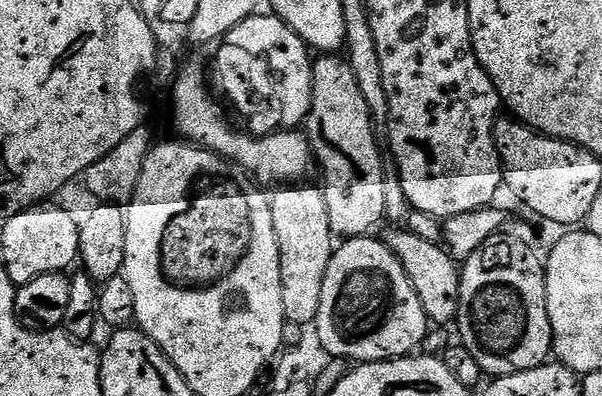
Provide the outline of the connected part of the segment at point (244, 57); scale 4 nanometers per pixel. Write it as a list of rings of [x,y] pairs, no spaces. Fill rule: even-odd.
[[[261,16],[248,17],[243,23],[239,23],[239,27],[221,38],[216,46],[217,54],[213,57],[213,77],[211,73],[212,88],[218,94],[221,92],[233,104],[235,112],[245,116],[245,121],[249,124],[248,132],[254,137],[268,137],[270,133],[278,131],[296,130],[296,125],[298,128],[309,114],[312,85],[311,53],[305,42],[278,17]]]

